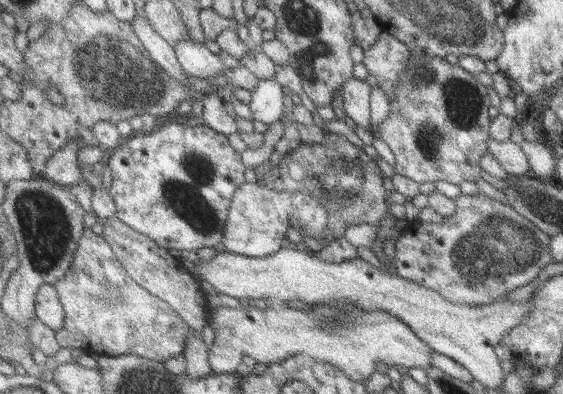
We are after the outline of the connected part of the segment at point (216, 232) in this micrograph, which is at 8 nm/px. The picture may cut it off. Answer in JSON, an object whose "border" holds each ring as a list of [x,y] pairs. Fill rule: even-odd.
{"border":[[[166,119],[151,133],[123,141],[107,160],[117,218],[171,251],[195,252],[222,240],[225,217],[234,190],[242,185],[244,166],[222,133],[206,125],[188,126]]]}

